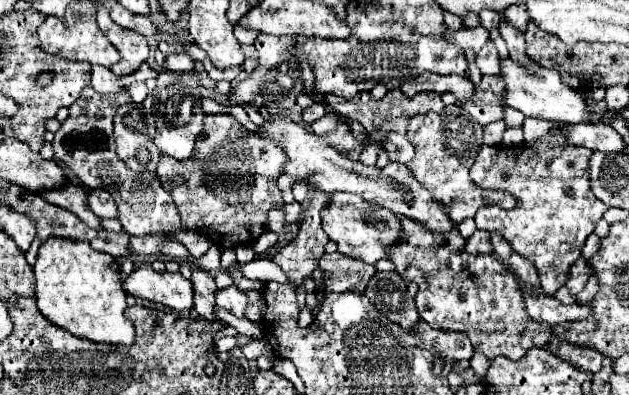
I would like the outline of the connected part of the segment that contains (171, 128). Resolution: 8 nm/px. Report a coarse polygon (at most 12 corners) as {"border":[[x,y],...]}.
{"border":[[159,71],[155,145],[189,159],[205,113],[195,77]]}

